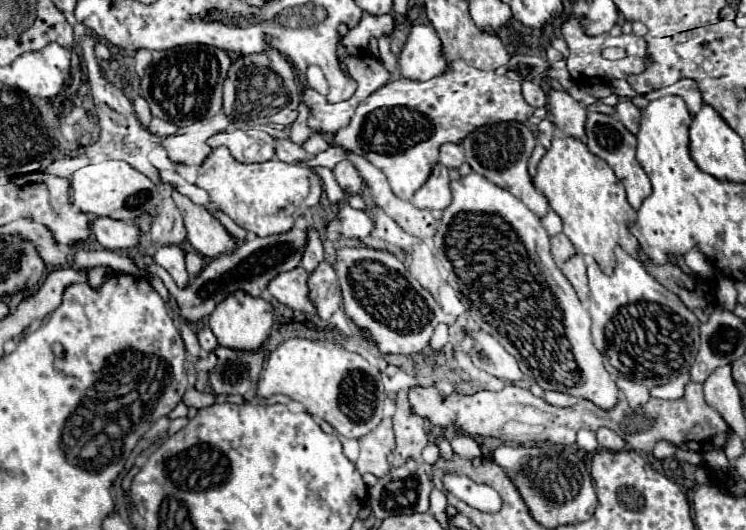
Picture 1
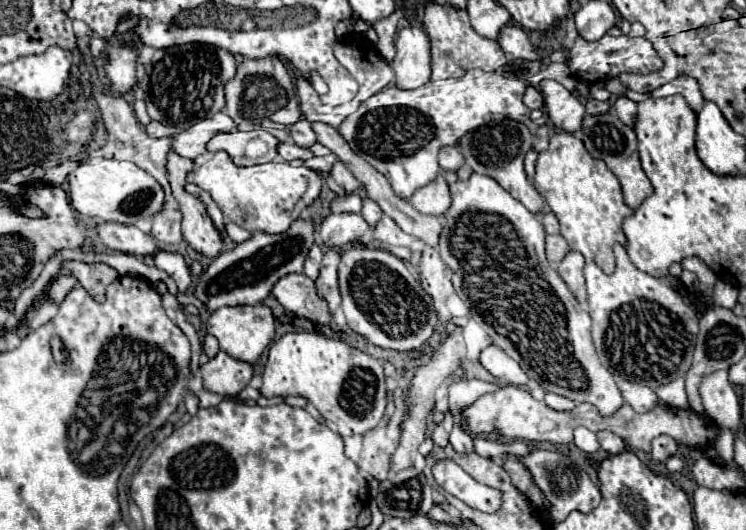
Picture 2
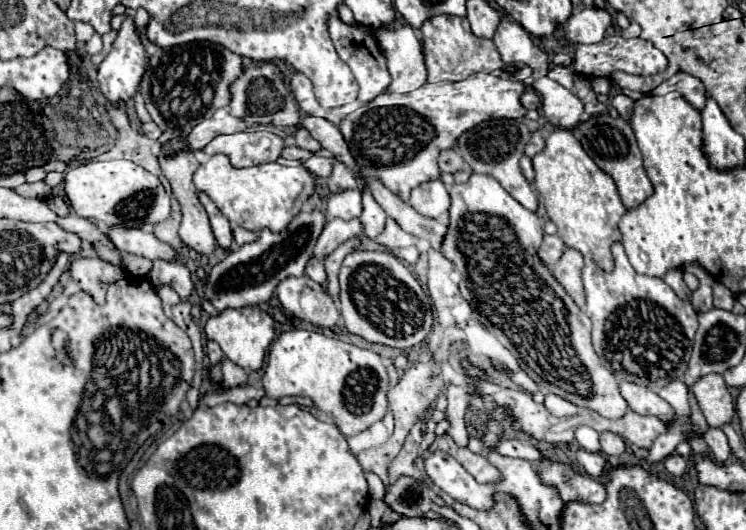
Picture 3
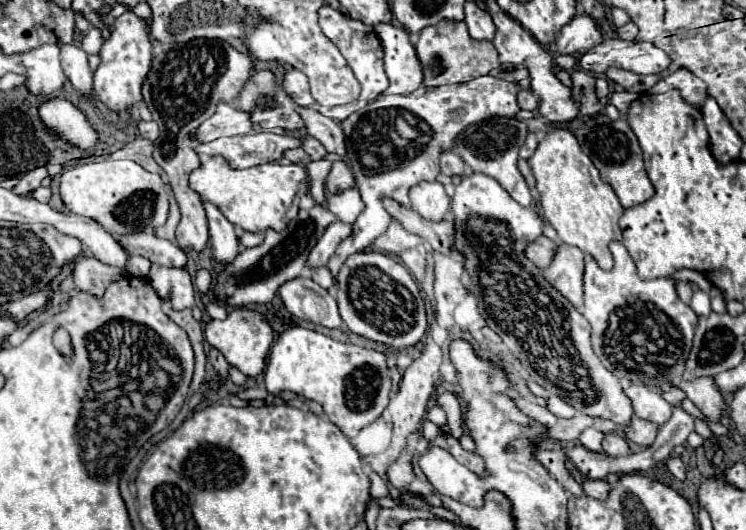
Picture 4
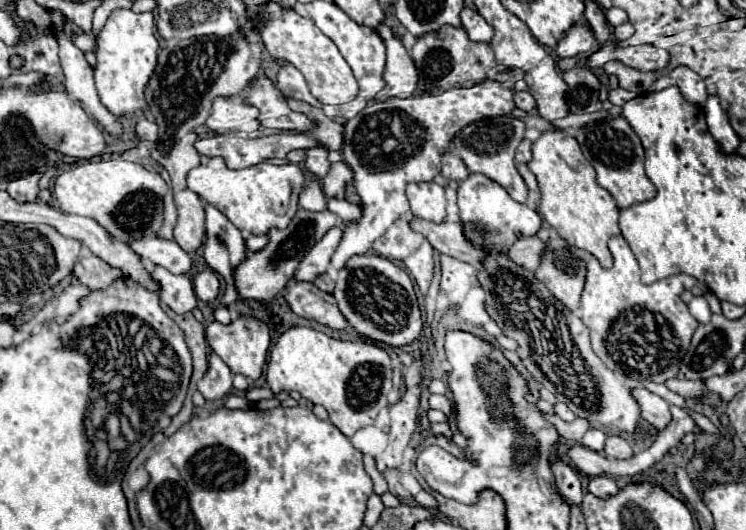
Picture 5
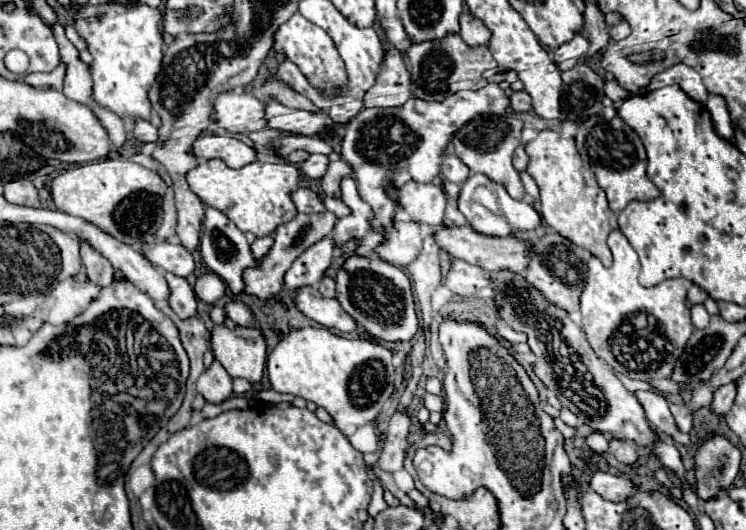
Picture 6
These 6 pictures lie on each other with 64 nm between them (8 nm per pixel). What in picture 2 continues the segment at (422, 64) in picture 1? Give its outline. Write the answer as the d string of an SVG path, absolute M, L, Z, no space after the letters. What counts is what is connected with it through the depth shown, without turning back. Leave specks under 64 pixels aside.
M422 26L402 28L394 40L394 60L390 62L396 74L396 88L412 90L430 80L430 48Z

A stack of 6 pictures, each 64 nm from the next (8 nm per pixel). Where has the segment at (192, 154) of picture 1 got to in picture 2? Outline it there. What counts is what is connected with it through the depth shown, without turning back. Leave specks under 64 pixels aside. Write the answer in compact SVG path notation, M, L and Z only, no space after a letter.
M218 112L216 116L200 120L198 124L190 126L186 132L176 134L172 140L172 150L180 156L194 160L200 154L206 154L206 144L212 136L220 132L232 132L234 128L236 124L232 122L232 118L224 112Z

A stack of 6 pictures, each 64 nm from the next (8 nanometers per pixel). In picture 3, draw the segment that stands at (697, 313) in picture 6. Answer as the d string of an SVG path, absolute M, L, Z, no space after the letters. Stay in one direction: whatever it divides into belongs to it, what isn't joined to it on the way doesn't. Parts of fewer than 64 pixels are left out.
M686 264L684 266L686 272L692 272L698 280L700 286L698 290L692 294L692 306L696 312L708 312L712 310L712 276L708 276L708 272L704 272L704 268L700 268L698 264Z

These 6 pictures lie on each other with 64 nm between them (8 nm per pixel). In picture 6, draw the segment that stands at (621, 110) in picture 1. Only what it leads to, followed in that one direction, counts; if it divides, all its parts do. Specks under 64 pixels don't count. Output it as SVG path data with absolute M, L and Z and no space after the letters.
M606 80L604 92L606 92L606 96L608 96L612 102L622 102L622 100L628 96L628 92L626 92L616 80Z

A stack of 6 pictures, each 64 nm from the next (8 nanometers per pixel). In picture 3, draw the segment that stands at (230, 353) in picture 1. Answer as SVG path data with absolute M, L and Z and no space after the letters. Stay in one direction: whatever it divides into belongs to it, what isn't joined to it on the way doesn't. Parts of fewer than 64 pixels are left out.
M224 358L222 364L218 364L218 366L212 368L212 378L218 380L218 382L222 382L224 388L234 388L234 386L246 384L248 376L246 376L246 372L238 364L234 364L228 358Z

